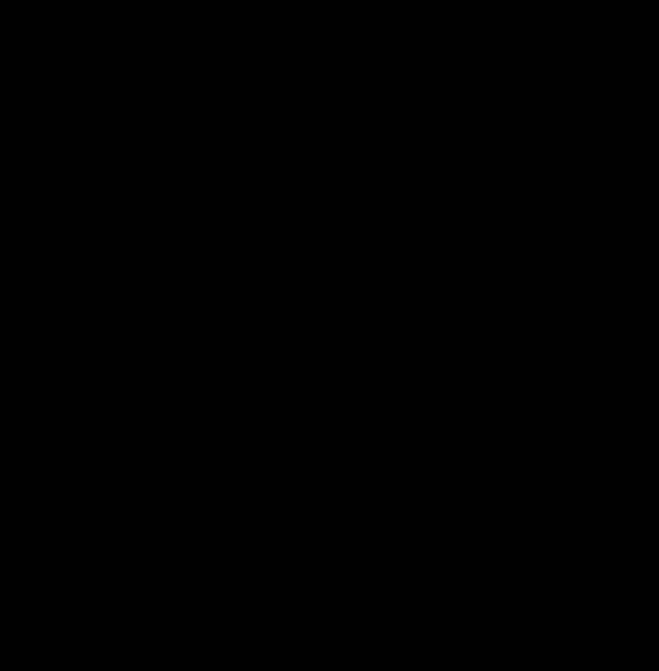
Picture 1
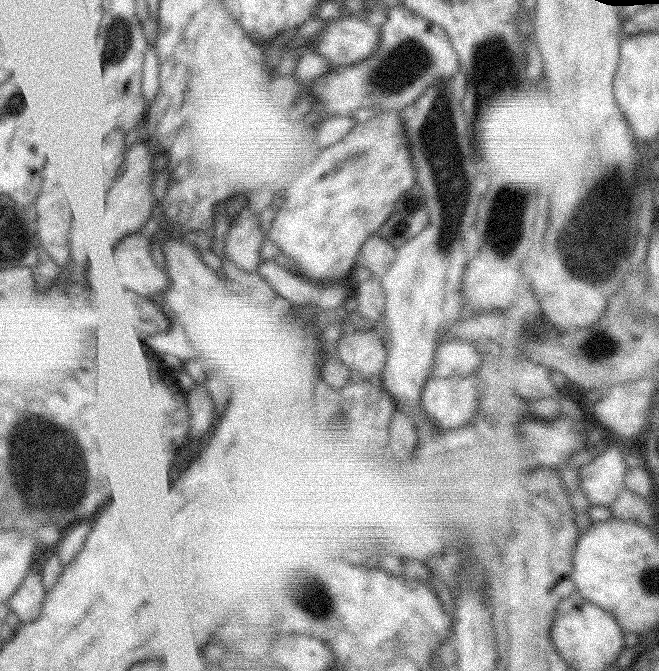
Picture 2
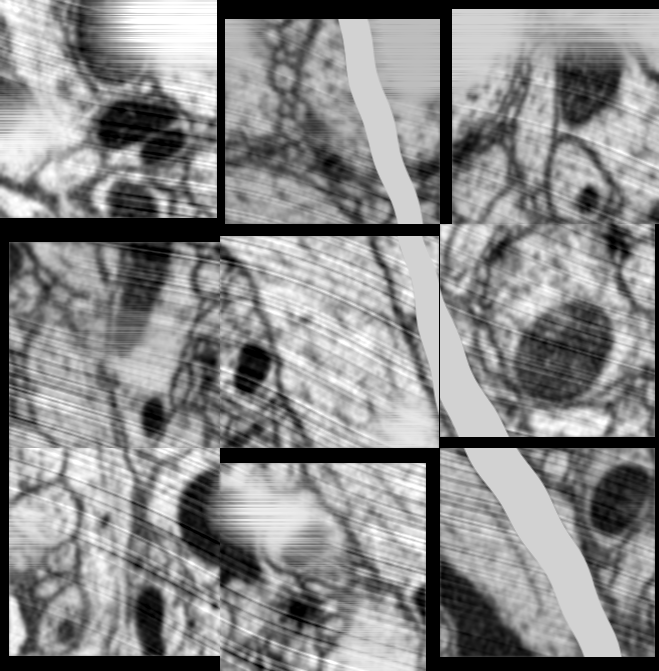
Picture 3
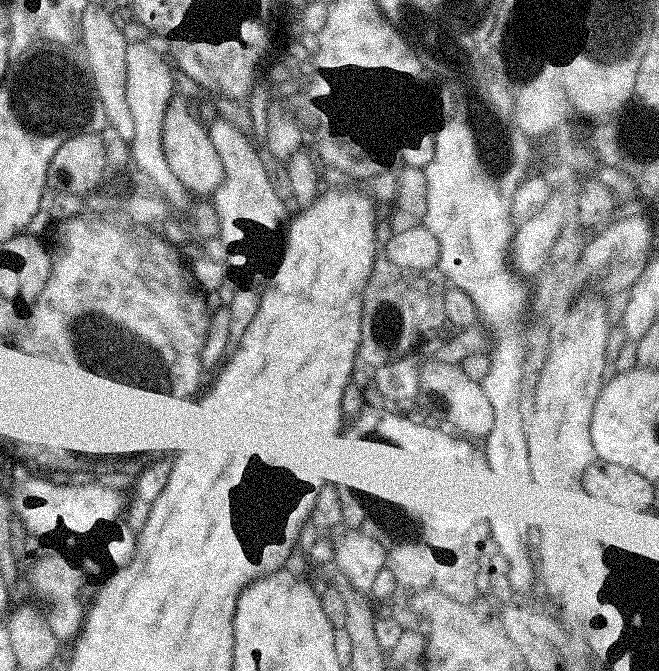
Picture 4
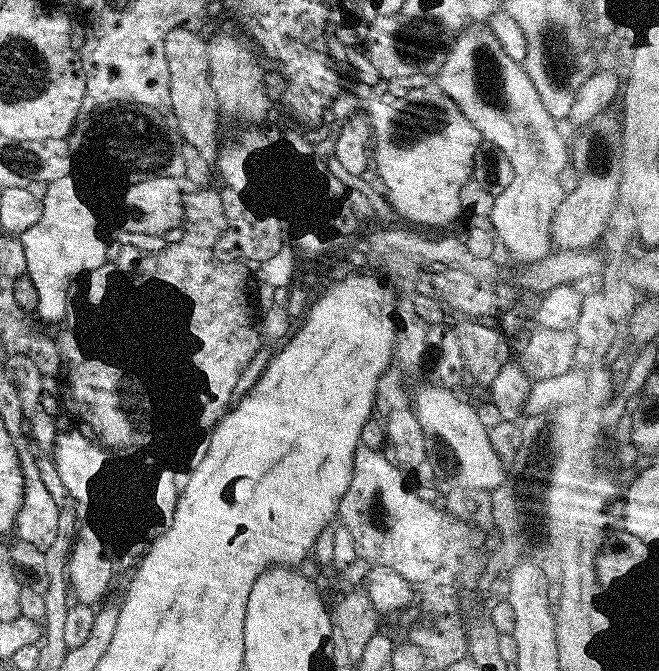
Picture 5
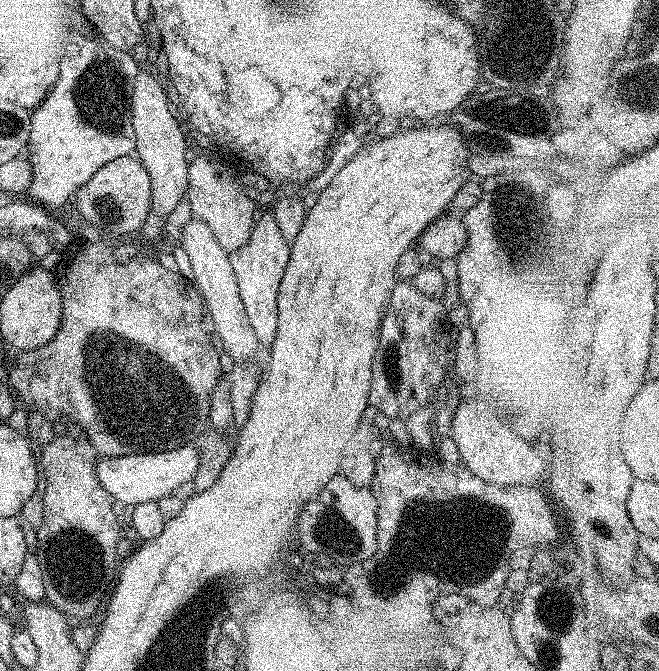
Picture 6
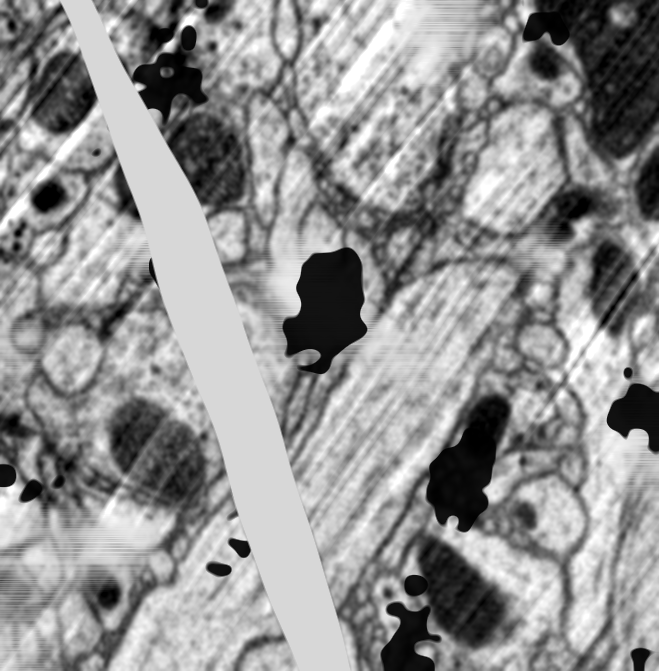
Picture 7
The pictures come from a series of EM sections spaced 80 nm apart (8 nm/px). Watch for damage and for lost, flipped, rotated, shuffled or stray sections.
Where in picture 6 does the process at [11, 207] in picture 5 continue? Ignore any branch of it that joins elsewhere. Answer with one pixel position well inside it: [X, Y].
[15, 177]

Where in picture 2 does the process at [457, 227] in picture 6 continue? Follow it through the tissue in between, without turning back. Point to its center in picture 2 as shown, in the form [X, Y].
[366, 354]

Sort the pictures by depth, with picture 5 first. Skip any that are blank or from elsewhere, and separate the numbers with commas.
5, 2, 4, 7, 3, 6

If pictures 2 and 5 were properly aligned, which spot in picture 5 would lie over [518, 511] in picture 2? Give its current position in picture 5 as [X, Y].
[584, 450]

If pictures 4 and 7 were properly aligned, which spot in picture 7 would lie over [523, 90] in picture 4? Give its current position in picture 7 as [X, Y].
[647, 234]

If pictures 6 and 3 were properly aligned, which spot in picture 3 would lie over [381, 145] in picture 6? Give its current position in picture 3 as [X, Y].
[268, 162]

